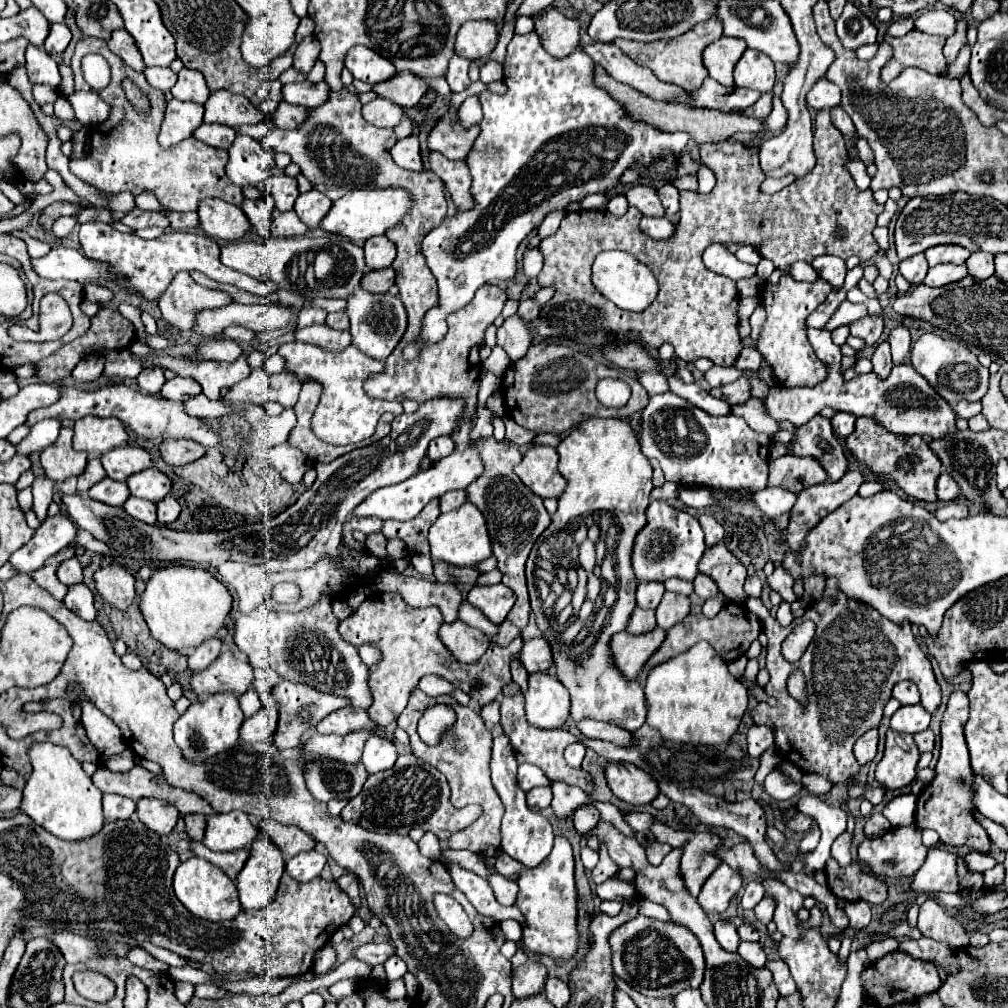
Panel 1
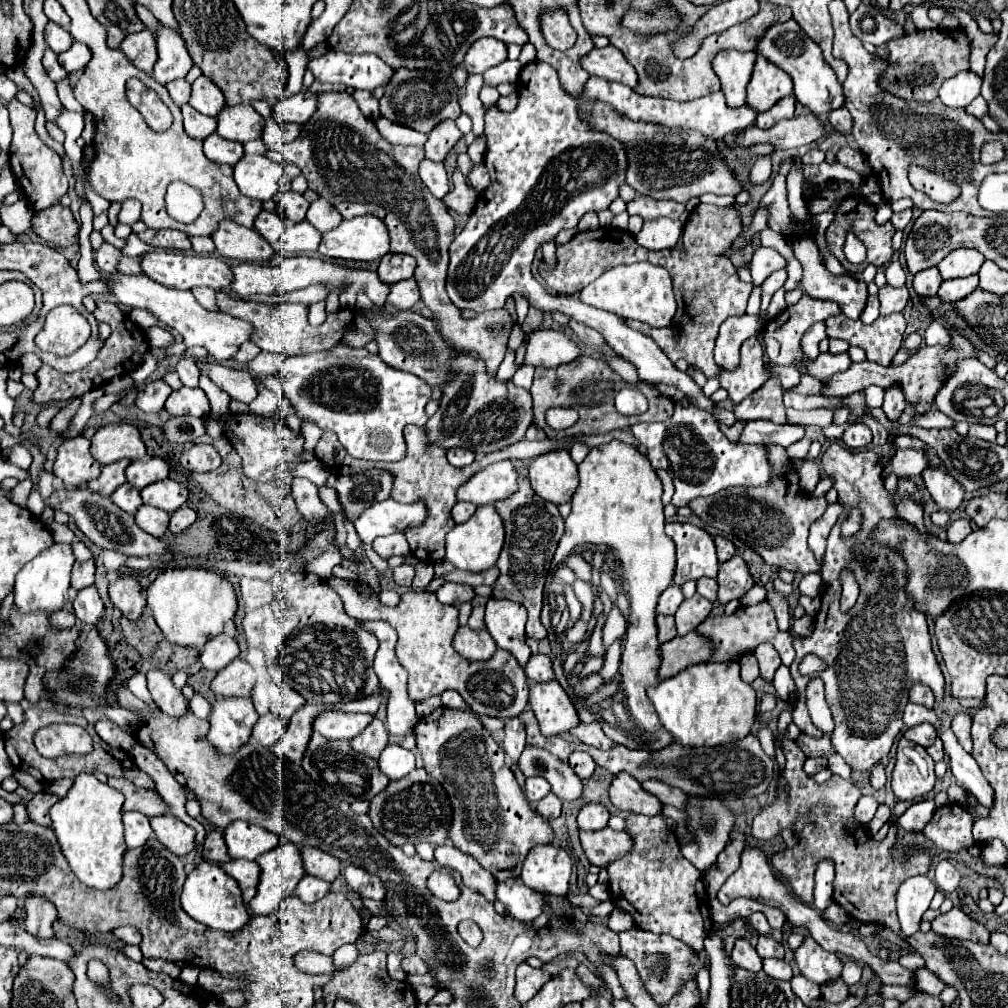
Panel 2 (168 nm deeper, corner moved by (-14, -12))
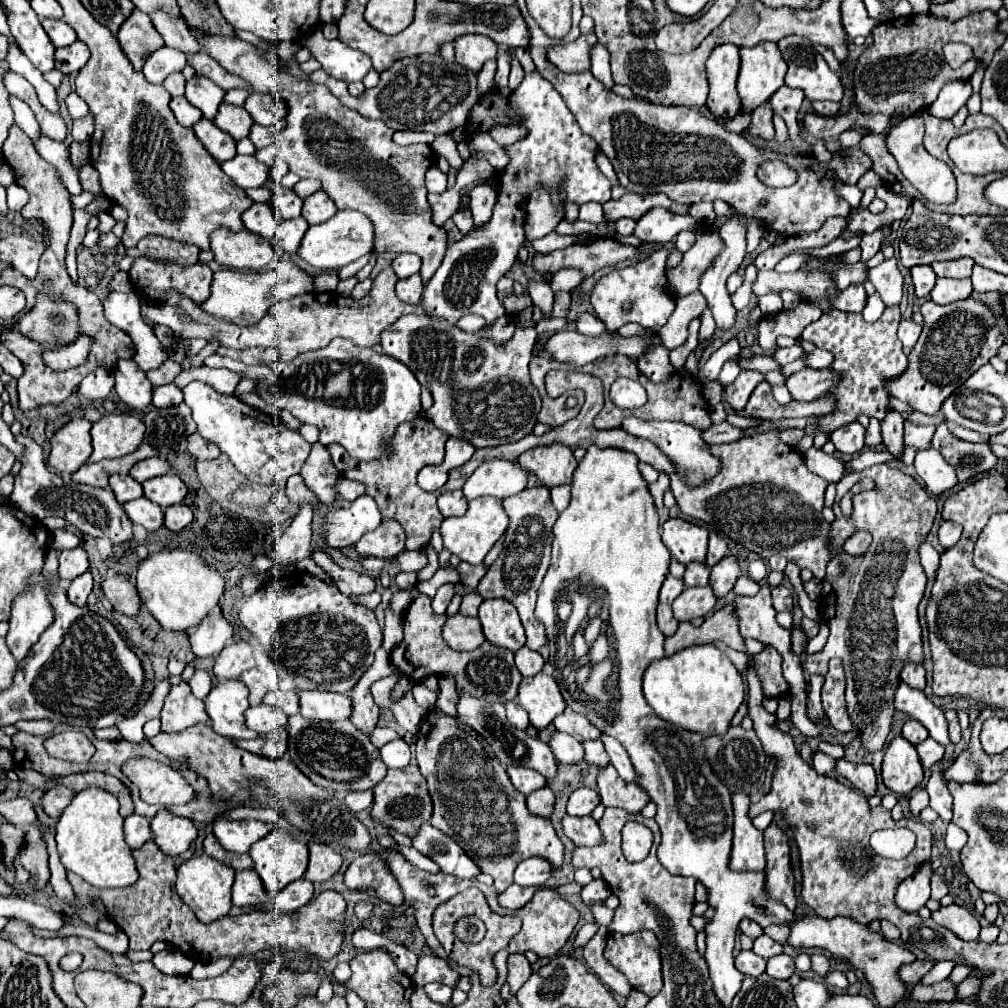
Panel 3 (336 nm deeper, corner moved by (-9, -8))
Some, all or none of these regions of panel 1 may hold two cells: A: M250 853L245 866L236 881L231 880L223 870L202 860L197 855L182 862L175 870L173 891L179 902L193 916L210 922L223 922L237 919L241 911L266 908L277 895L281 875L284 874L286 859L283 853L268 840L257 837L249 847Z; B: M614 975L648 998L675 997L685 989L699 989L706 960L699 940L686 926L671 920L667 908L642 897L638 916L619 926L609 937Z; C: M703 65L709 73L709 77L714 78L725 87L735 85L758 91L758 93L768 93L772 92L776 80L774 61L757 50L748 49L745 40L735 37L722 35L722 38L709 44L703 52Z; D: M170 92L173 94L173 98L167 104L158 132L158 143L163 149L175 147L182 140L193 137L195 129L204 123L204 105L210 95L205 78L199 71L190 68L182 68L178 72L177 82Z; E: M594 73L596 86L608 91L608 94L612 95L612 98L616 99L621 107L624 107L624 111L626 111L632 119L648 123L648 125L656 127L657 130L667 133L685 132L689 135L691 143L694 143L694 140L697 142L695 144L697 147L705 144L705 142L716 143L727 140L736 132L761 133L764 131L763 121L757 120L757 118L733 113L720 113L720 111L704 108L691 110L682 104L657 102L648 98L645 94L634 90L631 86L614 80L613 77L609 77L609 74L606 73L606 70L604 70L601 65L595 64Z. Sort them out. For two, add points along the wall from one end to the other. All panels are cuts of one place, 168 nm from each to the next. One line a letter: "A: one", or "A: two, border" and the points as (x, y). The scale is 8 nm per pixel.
A: two, border (236, 881), (235, 886), (242, 910)
B: two, border (638, 914), (655, 918), (672, 922)
C: two, border (747, 49), (733, 68), (734, 84)
D: two, border (173, 97), (188, 101), (203, 105)
E: one

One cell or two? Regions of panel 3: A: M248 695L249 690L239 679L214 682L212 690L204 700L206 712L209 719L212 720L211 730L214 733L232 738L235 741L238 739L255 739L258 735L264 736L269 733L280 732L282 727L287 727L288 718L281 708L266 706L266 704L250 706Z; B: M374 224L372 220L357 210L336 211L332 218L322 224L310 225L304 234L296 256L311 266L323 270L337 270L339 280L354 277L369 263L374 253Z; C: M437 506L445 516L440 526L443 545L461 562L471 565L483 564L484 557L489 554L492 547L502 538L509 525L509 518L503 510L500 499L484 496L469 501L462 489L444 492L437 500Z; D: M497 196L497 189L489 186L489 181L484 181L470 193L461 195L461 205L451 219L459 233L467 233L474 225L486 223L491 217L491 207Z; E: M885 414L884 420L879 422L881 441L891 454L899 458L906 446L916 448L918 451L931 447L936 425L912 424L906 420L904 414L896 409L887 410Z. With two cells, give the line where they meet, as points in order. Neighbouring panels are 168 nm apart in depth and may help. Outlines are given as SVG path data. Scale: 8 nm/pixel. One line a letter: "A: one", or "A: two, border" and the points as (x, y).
A: two, border (250, 706), (244, 713), (244, 720), (250, 728), (259, 734)
B: two, border (370, 256), (362, 255), (337, 270)
C: two, border (469, 501), (467, 509), (461, 515), (445, 517)
D: two, border (469, 193), (470, 213), (475, 224)
E: two, border (906, 420), (903, 423), (902, 432), (902, 443), (905, 446)

